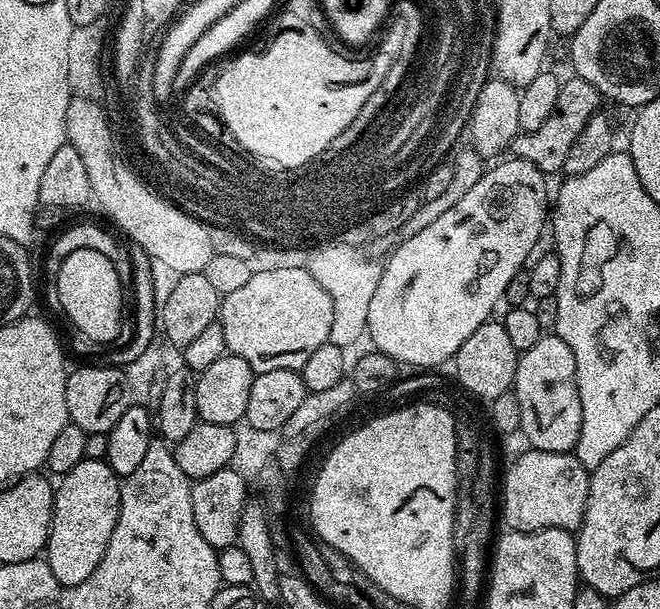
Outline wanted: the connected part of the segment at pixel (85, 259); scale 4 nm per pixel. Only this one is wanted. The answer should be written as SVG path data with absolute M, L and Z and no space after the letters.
M78 249L74 250L62 264L61 269L54 279L56 285L56 300L60 303L62 311L68 315L68 320L73 325L75 331L83 330L88 332L96 340L108 340L109 334L116 333L116 316L124 318L126 316L126 288L119 276L117 261L106 258L105 254L100 254L97 250Z

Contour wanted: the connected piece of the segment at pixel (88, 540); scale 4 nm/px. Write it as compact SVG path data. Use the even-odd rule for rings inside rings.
M107 460L78 462L74 470L59 477L52 502L52 525L48 531L46 561L61 589L77 588L102 562L106 546L110 546L110 534L118 522L120 509L121 477L116 475Z

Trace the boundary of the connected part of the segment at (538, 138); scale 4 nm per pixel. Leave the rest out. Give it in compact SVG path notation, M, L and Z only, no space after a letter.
M573 75L571 79L565 79L561 83L558 100L546 122L536 132L521 131L510 145L511 155L515 159L536 164L538 170L545 174L556 171L559 173L563 169L570 146L574 146L578 134L582 134L586 122L590 122L590 118L601 111L602 97L598 89L590 86L590 82L586 82L581 76Z

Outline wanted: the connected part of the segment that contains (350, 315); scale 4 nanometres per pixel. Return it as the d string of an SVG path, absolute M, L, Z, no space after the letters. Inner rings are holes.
M321 244L303 257L303 267L308 273L330 294L330 302L334 302L334 322L330 322L328 343L343 348L351 349L351 344L356 344L360 339L365 339L368 330L368 315L370 314L370 298L374 298L374 290L378 290L378 282L382 272L378 272L375 264L356 257L356 251L350 244Z

